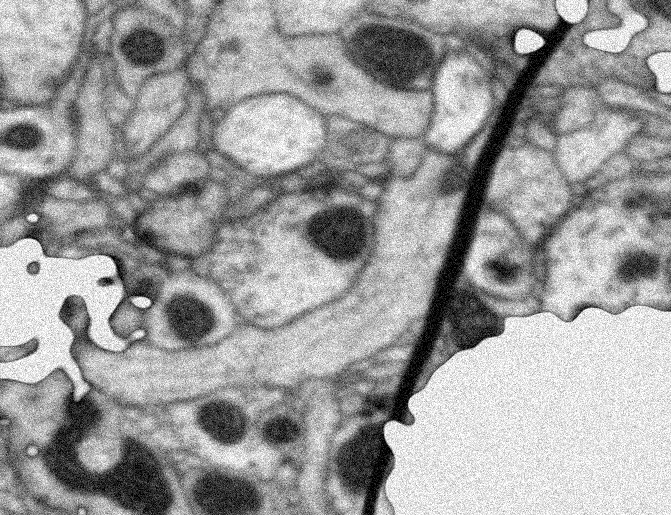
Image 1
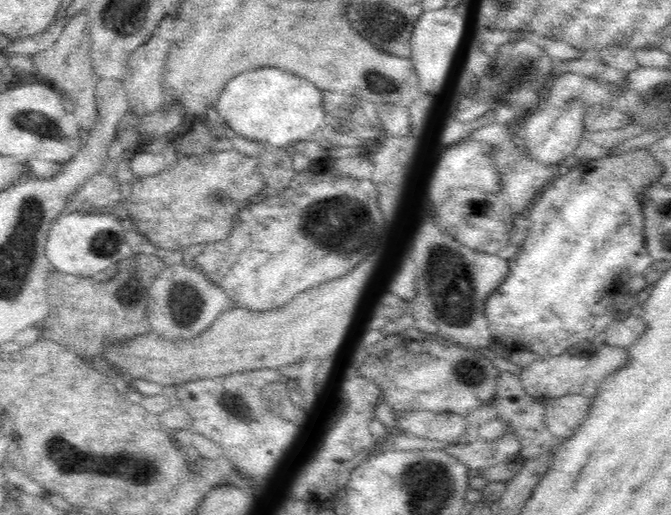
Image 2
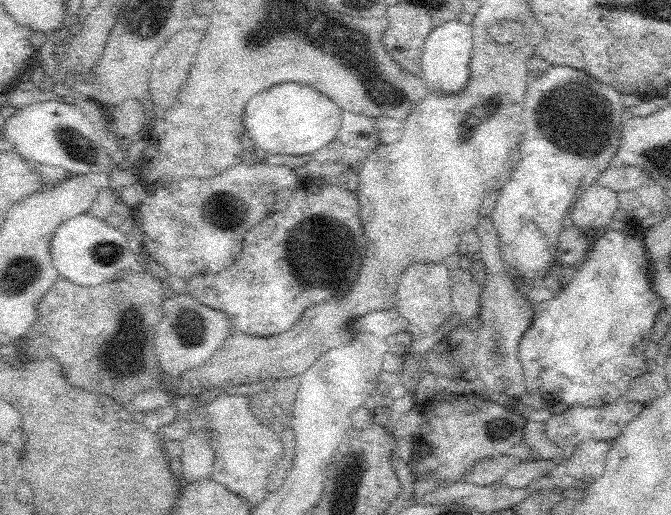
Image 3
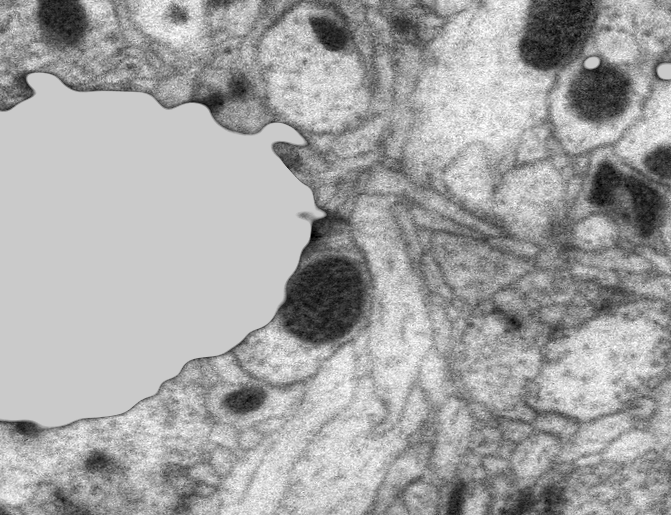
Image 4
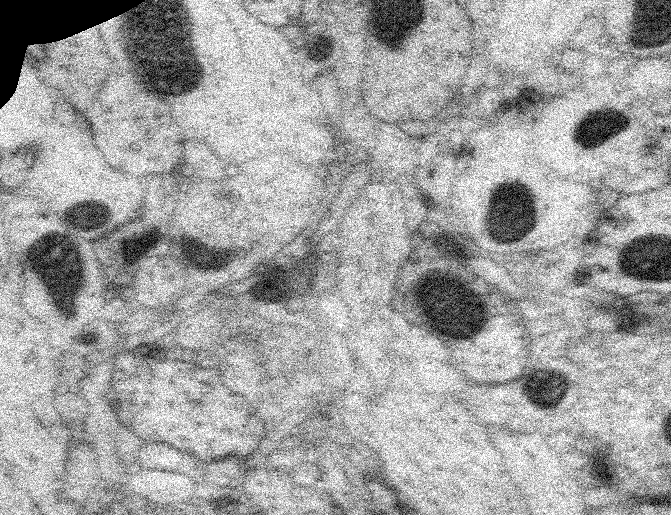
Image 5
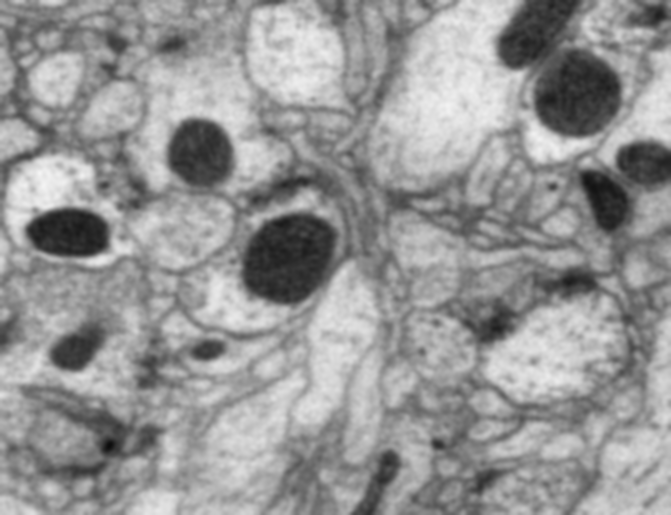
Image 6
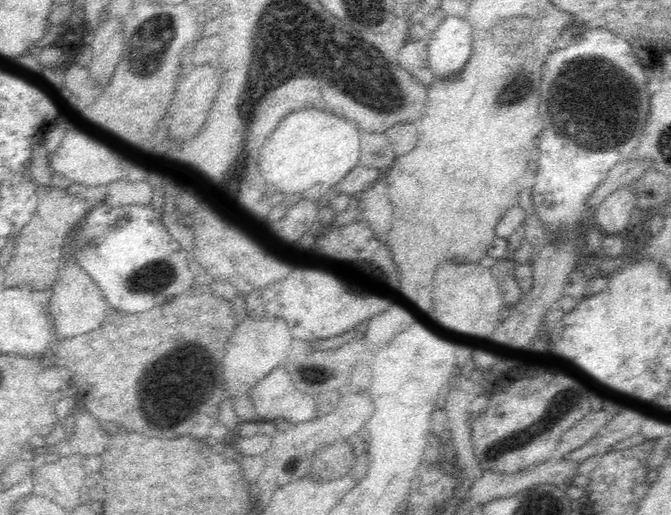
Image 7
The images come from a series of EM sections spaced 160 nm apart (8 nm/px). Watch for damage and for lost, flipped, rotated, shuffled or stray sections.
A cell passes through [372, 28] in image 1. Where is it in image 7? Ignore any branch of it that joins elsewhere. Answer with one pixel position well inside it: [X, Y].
[413, 57]

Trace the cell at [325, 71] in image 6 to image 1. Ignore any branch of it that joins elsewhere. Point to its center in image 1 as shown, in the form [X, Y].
[272, 133]

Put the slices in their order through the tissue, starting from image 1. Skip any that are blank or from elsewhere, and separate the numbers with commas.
1, 2, 3, 7, 6, 4, 5

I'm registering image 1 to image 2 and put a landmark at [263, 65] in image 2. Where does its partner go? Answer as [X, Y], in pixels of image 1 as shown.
[277, 90]

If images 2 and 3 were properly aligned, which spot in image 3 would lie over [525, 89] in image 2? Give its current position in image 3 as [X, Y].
[576, 137]

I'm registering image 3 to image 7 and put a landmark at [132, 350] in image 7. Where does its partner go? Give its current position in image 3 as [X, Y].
[71, 318]

